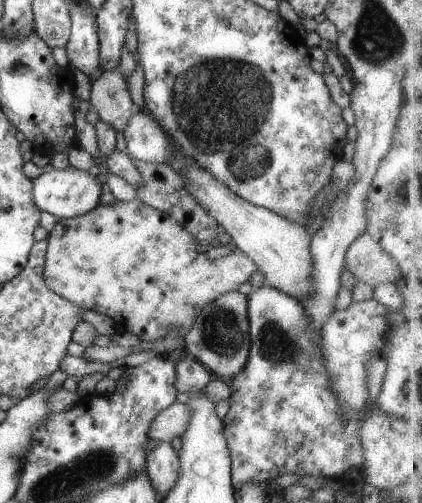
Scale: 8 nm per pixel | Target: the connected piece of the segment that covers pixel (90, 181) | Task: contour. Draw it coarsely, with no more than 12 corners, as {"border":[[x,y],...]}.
{"border":[[71,166],[32,179],[33,203],[59,220],[93,209],[102,183]]}

